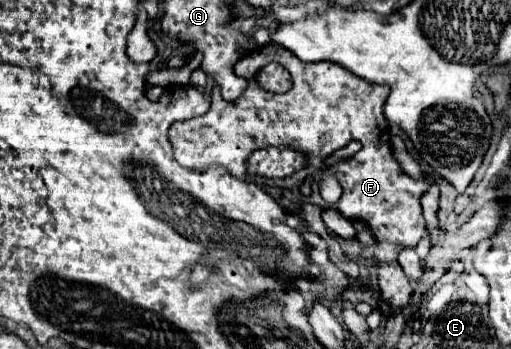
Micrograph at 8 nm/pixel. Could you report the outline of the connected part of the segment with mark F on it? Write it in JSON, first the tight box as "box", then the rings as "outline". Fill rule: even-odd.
{"box":[169,44,433,268],"outline":[[[269,44],[269,46],[263,46],[263,48],[255,48],[251,54],[245,54],[235,64],[233,70],[235,70],[235,74],[241,74],[249,82],[247,90],[237,100],[225,102],[219,96],[217,88],[215,88],[213,94],[211,94],[211,108],[209,108],[207,114],[171,124],[171,128],[169,128],[169,140],[171,140],[173,152],[175,152],[175,158],[179,160],[179,164],[185,166],[185,168],[195,168],[195,170],[207,168],[211,164],[229,168],[233,162],[245,162],[247,156],[253,150],[261,150],[261,148],[267,148],[267,146],[277,146],[279,142],[301,142],[301,150],[307,154],[309,166],[303,168],[301,172],[295,172],[293,176],[289,176],[285,180],[275,180],[275,186],[281,186],[281,188],[299,188],[299,184],[305,182],[307,176],[311,176],[313,178],[311,188],[315,192],[315,202],[321,206],[321,210],[333,208],[333,210],[341,212],[347,220],[351,220],[351,222],[363,222],[365,226],[369,226],[369,230],[373,232],[373,236],[377,240],[377,248],[375,248],[375,254],[373,254],[375,264],[379,268],[385,268],[385,266],[397,268],[399,266],[399,262],[397,262],[399,252],[403,248],[417,246],[419,240],[425,236],[427,228],[425,228],[425,220],[423,220],[423,214],[421,214],[419,198],[433,184],[433,180],[431,178],[427,178],[427,180],[415,180],[415,178],[407,176],[403,172],[403,168],[399,166],[399,162],[393,158],[389,124],[387,124],[385,114],[383,114],[383,104],[385,104],[385,100],[389,96],[389,86],[371,84],[371,82],[355,76],[353,72],[345,70],[343,66],[339,66],[335,62],[313,62],[313,64],[301,62],[297,56],[293,56],[289,50],[285,50],[279,44]],[[267,62],[277,62],[285,70],[291,72],[293,88],[289,92],[285,92],[285,94],[269,94],[269,92],[261,90],[261,86],[257,84],[257,74],[259,74],[259,70]],[[351,140],[361,142],[363,148],[355,156],[351,156],[351,158],[347,158],[347,160],[343,160],[343,162],[333,164],[333,166],[327,168],[325,166],[325,158],[329,158],[335,150],[347,146]],[[325,172],[335,174],[339,178],[341,186],[343,186],[343,196],[335,204],[327,204],[327,202],[323,202],[317,196],[317,184],[319,184],[319,178]]]}

